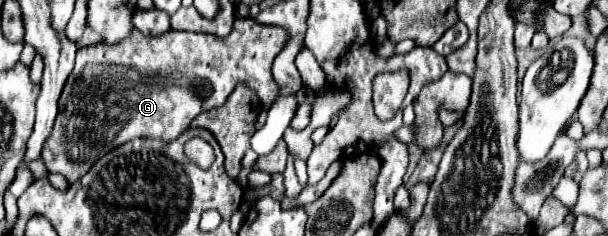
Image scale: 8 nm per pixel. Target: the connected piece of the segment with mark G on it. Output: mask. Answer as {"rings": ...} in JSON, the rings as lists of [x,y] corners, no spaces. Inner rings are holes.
{"rings":[[[252,18],[238,20],[232,26],[232,32],[226,38],[210,36],[210,34],[196,34],[196,32],[166,32],[160,36],[144,36],[142,32],[134,30],[126,40],[118,44],[96,44],[86,46],[76,52],[76,66],[70,74],[64,92],[58,104],[58,116],[52,128],[52,134],[46,138],[42,146],[42,160],[50,174],[62,174],[68,184],[80,180],[92,164],[102,158],[102,132],[106,132],[106,140],[110,144],[124,144],[128,140],[138,138],[158,138],[170,142],[178,138],[190,122],[210,110],[224,104],[230,92],[238,82],[250,86],[262,104],[268,108],[276,96],[276,84],[272,80],[272,63],[280,50],[290,40],[284,28],[276,26],[262,26],[256,24]]]}

